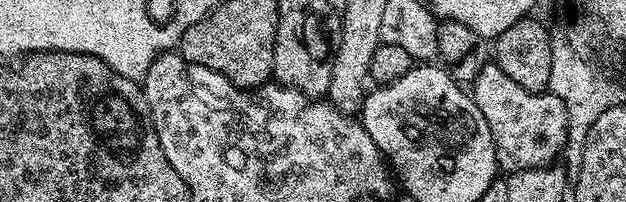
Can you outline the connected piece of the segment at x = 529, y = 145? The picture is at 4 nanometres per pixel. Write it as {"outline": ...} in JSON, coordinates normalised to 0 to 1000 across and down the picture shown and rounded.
{"outline":[[[781,302],[767,371],[751,416],[754,495],[770,540],[776,619],[783,619],[786,693],[792,723],[792,797],[797,842],[824,861],[850,832],[877,822],[901,743],[907,688],[904,520],[882,455],[850,455],[835,441],[824,401],[815,401],[808,361],[789,302]]]}

